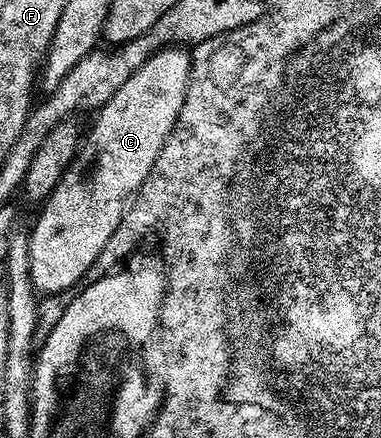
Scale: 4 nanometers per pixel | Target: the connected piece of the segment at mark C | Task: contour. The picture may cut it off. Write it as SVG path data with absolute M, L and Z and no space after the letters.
M182 47L160 49L119 87L116 95L108 99L108 103L104 103L97 110L95 117L98 118L95 119L90 134L87 137L85 134L78 152L74 155L73 163L64 171L60 183L50 192L49 197L41 202L39 209L42 210L34 223L32 222L28 267L31 283L39 294L58 295L61 294L61 289L73 290L83 280L81 277L90 268L95 268L98 256L104 251L108 239L118 230L128 202L142 186L142 181L148 179L148 171L152 171L168 135L174 130L189 82L190 53Z

